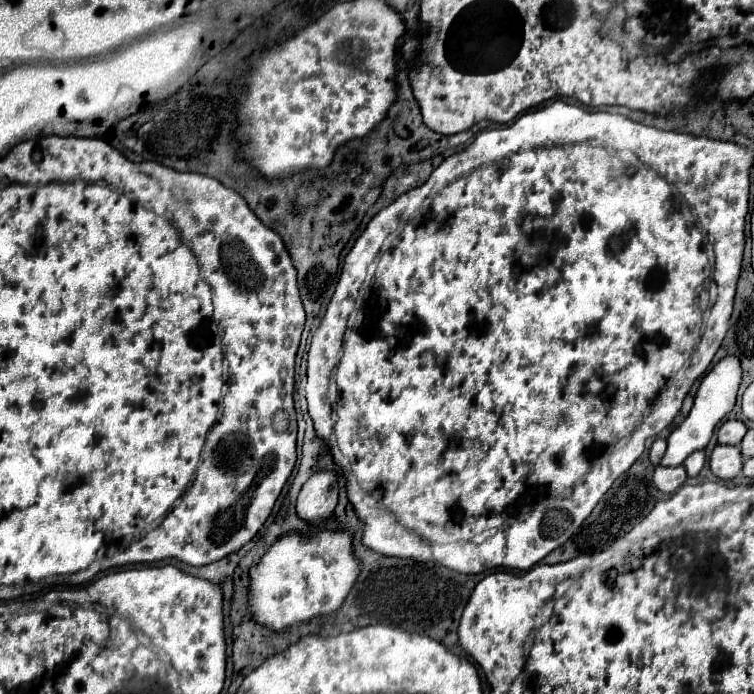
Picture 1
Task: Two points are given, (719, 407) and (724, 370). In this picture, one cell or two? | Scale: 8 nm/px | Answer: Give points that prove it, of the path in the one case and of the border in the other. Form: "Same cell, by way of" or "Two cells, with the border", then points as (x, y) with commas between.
Same cell, by way of (717, 389)

